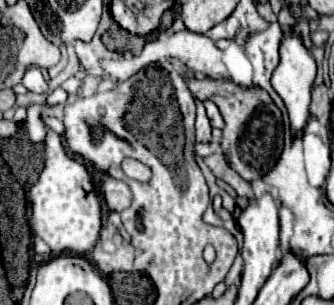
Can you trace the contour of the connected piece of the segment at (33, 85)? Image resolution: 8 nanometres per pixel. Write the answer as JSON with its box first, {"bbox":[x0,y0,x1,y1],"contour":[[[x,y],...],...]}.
{"bbox":[21,67,47,93],"contour":[[[31,67],[27,73],[25,73],[25,77],[23,77],[23,81],[21,81],[31,93],[47,93],[47,81],[43,79],[43,75],[41,75],[41,71],[37,69],[37,67]]]}

